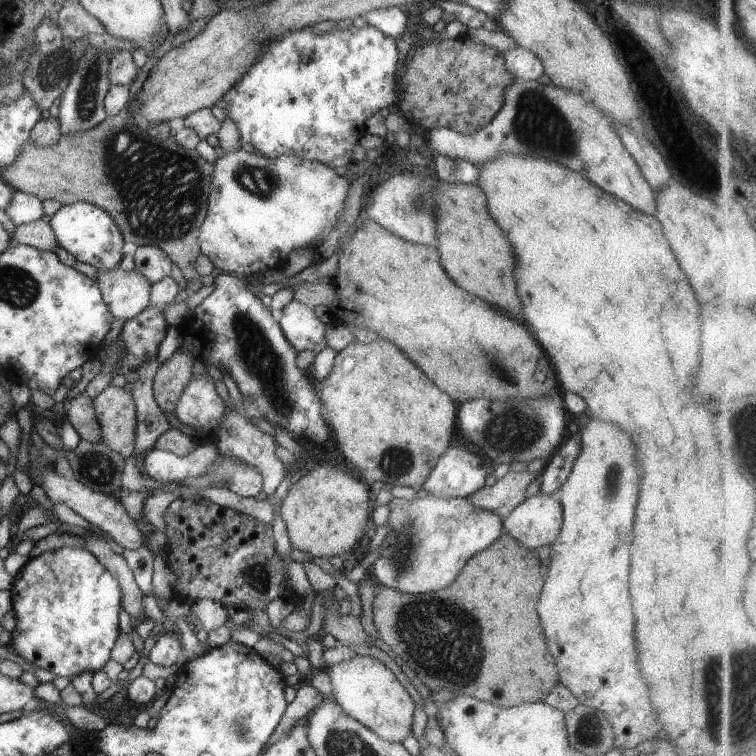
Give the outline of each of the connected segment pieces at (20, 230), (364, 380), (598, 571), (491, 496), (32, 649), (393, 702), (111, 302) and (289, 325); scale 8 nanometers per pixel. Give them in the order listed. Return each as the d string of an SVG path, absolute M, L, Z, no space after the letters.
M37 220L31 223L17 225L16 232L12 234L12 242L42 249L46 252L56 252L60 247L52 227L46 220Z
M378 337L370 343L354 340L350 346L343 348L334 358L330 376L320 382L318 388L322 414L330 424L336 444L347 464L354 464L365 482L384 482L387 488L408 486L421 489L456 438L454 426L458 405L440 388L436 388L436 384L432 384L404 354L400 356L400 350L392 342L383 338Z
M588 415L576 431L582 450L568 478L560 486L562 528L558 540L551 546L548 580L536 608L548 650L556 660L559 682L578 698L580 705L606 714L614 730L614 746L624 752L663 734L663 726L648 698L648 684L642 680L642 672L638 668L638 646L634 636L636 620L632 596L628 592L638 472L634 466L634 446L630 438L612 424L604 424L602 420Z
M528 470L508 471L508 474L502 476L492 486L485 485L477 493L472 494L468 502L472 506L476 506L478 510L490 510L496 516L504 519L514 510L514 507L522 504L528 486L538 476L539 474Z
M62 546L53 551L47 551L39 556L30 558L16 576L13 577L13 580L11 594L12 609L14 614L16 614L16 626L11 632L9 644L16 654L20 654L28 663L32 663L34 666L42 668L42 670L54 672L57 677L66 676L66 678L72 679L74 676L82 674L82 672L95 673L104 668L104 664L111 658L112 649L120 633L118 620L120 609L122 609L122 586L116 576L112 572L108 572L106 567L94 554L80 546Z
M356 654L352 660L329 665L326 671L332 682L334 698L348 716L388 742L402 744L410 735L416 710L415 703L392 670L379 659Z
M119 266L99 271L97 280L102 300L106 301L114 320L126 322L148 308L153 285L148 282L148 278L136 271L126 272Z
M290 300L278 317L285 338L294 350L312 350L318 353L326 348L326 325L307 304Z

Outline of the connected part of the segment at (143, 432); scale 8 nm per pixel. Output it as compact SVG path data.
M157 356L148 358L136 371L138 376L133 381L134 390L131 392L134 396L134 406L136 406L137 425L136 446L130 457L132 461L134 461L134 456L140 456L154 449L154 444L161 434L170 428L174 429L174 425L167 421L154 400L153 380L158 367Z

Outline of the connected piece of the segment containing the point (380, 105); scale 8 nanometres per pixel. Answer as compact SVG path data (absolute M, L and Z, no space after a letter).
M352 25L345 29L332 29L322 35L314 34L312 26L306 28L294 28L294 32L282 32L282 36L274 36L274 40L270 40L270 44L262 44L262 48L258 50L258 60L254 60L254 64L250 64L250 70L242 76L242 80L238 80L235 86L232 86L224 96L222 101L226 102L226 119L232 120L238 126L238 134L242 138L243 144L251 144L256 153L268 158L276 158L282 154L294 154L294 156L302 156L308 160L318 160L330 168L340 168L352 162L352 150L356 143L363 137L365 132L366 120L374 114L380 114L379 111L390 105L396 105L397 92L394 74L396 66L398 66L398 51L396 49L396 40L391 36L380 32L378 28L372 25L357 28Z

